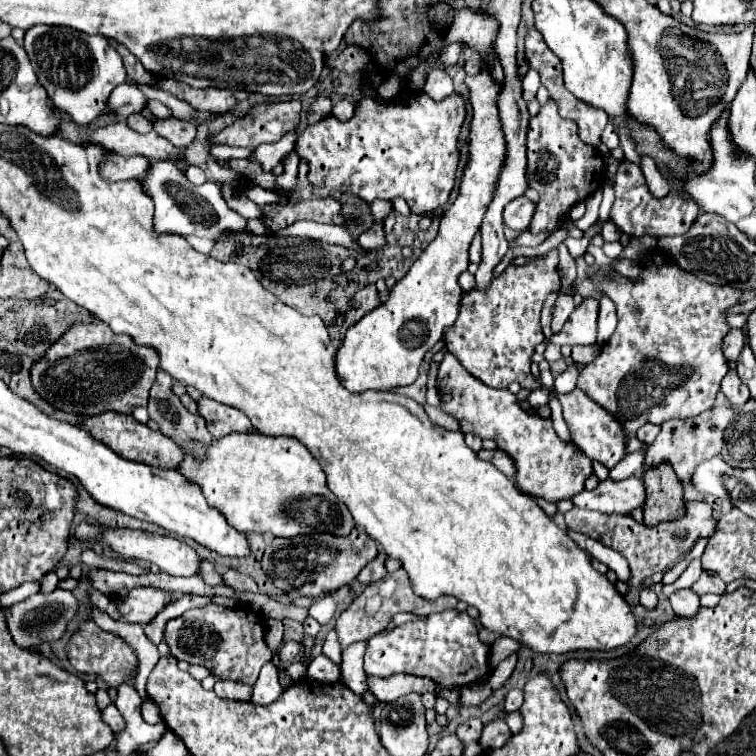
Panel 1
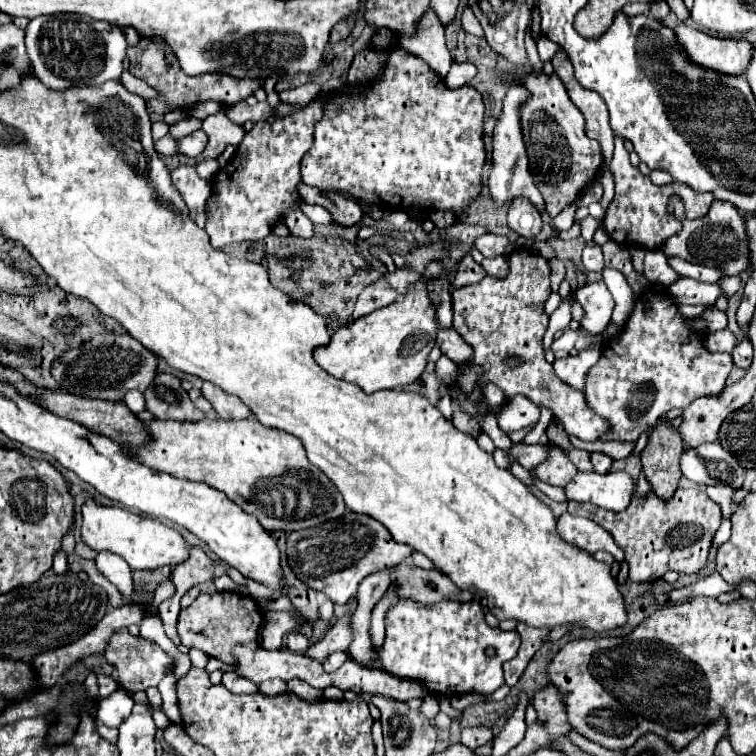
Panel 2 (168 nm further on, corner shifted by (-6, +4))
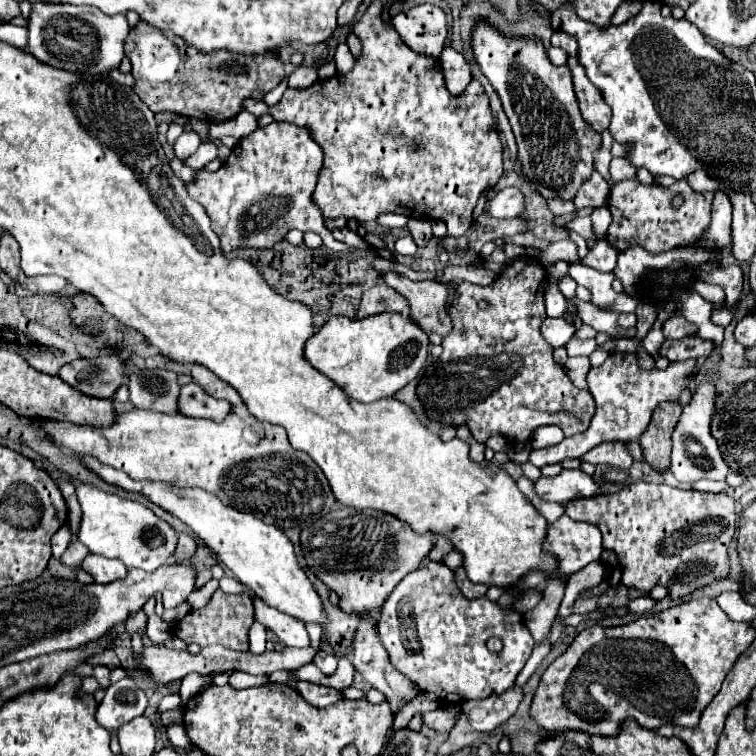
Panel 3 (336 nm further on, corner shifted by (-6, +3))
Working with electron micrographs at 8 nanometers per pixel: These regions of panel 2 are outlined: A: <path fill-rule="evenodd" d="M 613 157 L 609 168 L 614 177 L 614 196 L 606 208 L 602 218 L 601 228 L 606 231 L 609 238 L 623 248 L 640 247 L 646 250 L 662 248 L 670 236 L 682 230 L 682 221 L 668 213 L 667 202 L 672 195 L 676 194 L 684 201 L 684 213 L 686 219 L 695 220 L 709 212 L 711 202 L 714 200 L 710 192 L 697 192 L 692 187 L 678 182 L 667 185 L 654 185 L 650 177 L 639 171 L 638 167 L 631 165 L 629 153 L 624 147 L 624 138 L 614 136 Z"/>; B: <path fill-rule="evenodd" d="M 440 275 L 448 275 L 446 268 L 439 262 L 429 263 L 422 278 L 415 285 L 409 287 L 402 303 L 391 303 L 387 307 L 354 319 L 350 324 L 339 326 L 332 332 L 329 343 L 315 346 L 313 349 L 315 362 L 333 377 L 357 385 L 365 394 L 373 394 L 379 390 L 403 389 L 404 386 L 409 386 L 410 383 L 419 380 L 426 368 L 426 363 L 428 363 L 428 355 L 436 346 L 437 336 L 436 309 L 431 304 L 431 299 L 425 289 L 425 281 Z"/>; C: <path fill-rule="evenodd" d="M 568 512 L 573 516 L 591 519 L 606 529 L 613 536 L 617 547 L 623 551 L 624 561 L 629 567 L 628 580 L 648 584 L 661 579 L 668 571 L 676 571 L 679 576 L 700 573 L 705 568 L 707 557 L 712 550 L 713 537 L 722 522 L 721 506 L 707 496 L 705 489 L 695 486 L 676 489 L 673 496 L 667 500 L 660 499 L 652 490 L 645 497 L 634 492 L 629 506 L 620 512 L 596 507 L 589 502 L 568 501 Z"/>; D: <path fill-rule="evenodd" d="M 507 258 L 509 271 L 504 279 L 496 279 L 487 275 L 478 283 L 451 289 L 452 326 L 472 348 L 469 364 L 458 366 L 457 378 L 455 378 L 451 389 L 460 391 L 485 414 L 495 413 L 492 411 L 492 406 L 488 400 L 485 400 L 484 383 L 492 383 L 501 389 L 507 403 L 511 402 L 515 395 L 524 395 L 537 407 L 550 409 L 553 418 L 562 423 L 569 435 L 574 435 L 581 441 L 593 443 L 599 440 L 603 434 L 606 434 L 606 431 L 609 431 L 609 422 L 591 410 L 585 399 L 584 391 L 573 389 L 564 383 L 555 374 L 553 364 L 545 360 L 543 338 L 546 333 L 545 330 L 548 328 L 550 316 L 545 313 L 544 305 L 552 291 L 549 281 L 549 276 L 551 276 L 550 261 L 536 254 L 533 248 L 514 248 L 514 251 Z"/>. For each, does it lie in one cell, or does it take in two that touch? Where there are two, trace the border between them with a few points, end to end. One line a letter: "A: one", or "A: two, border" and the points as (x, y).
A: one
B: one
C: one
D: one

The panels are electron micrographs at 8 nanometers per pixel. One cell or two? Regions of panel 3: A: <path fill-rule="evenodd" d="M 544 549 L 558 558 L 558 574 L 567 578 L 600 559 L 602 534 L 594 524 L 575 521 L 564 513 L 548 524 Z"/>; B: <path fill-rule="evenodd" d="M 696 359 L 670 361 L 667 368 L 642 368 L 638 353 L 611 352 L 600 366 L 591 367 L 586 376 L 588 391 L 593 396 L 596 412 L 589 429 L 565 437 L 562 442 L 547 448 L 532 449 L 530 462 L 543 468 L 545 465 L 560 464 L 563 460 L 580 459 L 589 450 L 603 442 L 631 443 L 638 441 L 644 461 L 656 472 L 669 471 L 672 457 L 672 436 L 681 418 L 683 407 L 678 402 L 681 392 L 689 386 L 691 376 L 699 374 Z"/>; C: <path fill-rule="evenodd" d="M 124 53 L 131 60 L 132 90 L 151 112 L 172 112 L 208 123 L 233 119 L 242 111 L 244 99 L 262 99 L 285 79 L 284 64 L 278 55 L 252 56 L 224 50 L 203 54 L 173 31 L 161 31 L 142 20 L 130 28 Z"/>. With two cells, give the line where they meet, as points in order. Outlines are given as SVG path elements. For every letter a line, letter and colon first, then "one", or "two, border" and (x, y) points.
A: one
B: two, border (677, 401), (667, 400), (661, 402), (652, 411), (646, 428), (638, 437), (638, 441)
C: one

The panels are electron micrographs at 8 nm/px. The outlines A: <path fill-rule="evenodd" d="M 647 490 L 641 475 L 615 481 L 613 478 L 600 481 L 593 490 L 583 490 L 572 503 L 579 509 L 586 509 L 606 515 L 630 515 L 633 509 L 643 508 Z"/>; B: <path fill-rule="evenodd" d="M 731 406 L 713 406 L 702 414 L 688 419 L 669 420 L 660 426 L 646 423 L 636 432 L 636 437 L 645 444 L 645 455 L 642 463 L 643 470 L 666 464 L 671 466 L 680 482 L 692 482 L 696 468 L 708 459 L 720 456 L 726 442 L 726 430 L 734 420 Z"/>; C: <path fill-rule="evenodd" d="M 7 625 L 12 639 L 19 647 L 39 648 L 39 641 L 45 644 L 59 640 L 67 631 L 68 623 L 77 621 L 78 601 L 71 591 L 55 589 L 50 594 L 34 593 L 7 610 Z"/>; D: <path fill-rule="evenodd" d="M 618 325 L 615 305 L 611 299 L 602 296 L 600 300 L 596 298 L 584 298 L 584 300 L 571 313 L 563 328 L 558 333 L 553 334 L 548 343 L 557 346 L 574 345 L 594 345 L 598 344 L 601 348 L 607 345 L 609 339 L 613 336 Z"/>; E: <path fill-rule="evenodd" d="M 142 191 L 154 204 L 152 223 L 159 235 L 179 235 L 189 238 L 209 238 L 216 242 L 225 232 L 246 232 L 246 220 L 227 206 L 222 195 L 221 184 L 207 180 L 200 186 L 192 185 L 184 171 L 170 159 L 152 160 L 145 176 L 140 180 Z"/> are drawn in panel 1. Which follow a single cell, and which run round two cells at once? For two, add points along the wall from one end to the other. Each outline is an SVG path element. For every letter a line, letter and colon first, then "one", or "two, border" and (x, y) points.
A: one
B: two, border (660, 426), (659, 432), (645, 447)
C: one
D: two, border (600, 300), (597, 312), (597, 343)
E: one

